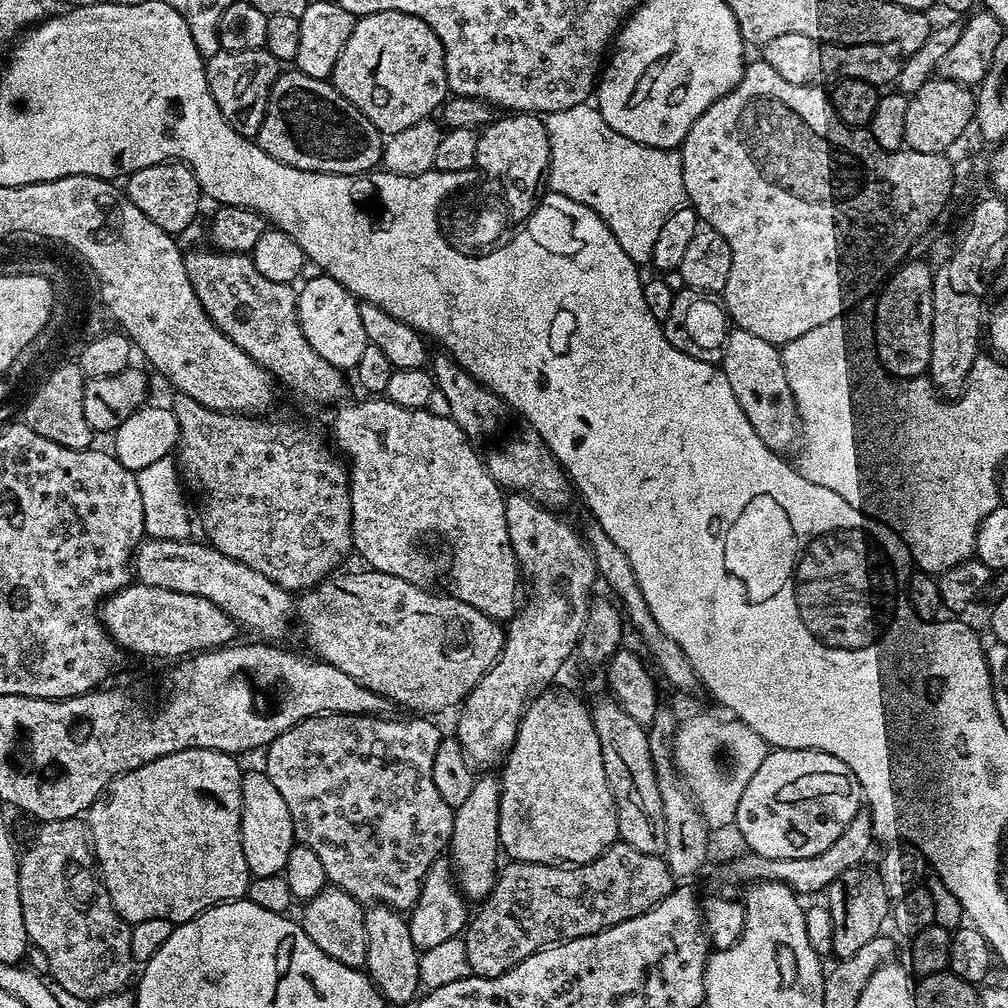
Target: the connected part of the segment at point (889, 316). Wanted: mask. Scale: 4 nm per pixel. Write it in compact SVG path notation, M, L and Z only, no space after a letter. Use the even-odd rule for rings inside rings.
M911 260L901 264L887 277L884 293L874 311L876 357L889 376L901 380L925 375L930 362L933 269L927 268L920 260Z

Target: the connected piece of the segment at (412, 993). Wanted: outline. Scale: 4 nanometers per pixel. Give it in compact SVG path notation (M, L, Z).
M372 906L364 913L364 925L366 926L364 968L369 978L375 982L376 989L383 994L389 1005L408 1003L411 1005L418 996L416 988L421 987L418 974L420 952L410 938L407 919L394 908Z

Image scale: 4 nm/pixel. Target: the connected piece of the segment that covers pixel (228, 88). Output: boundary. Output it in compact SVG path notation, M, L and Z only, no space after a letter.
M265 47L237 52L222 50L207 57L204 69L210 94L218 110L222 110L222 118L226 118L226 122L230 122L230 126L238 134L249 138L259 137L262 118L266 114L268 105L268 95L276 77L282 71L281 61L276 60L274 54L270 54Z

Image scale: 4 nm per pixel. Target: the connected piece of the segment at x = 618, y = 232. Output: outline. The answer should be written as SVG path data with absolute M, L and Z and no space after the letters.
M585 102L570 110L549 112L543 117L550 138L546 184L551 191L590 206L618 238L618 246L638 266L651 261L654 238L662 222L685 207L682 158L670 148L642 146L610 130L599 108Z

